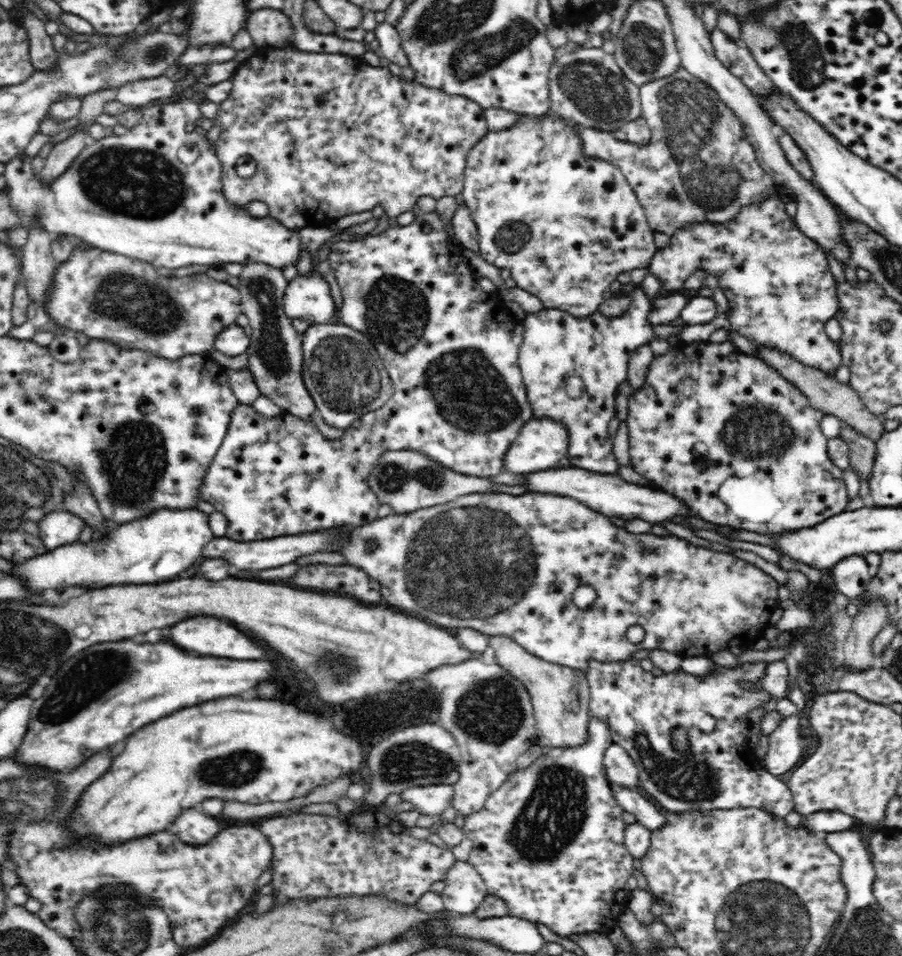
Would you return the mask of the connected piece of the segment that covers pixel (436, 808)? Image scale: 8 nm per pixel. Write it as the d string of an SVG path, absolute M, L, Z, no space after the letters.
M430 784L407 788L399 795L402 801L410 802L420 814L436 816L441 815L448 806L451 806L453 794L454 787L452 784Z

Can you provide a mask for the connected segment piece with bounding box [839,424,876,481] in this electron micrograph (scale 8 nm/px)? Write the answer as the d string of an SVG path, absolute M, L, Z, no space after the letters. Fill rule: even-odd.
M846 424L840 428L839 437L848 443L849 463L853 471L859 478L868 481L876 458L876 443Z

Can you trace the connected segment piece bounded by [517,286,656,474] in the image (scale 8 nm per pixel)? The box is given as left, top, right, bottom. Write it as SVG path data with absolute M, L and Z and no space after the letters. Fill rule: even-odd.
M637 286L632 294L629 307L622 316L605 318L598 310L588 318L576 318L569 312L557 308L543 309L537 313L526 313L521 324L524 340L520 344L519 364L526 396L535 418L558 420L568 431L568 458L570 466L592 472L614 474L619 464L613 453L613 440L608 434L608 424L615 417L614 400L620 384L627 380L629 358L639 346L648 345L656 339L652 325L647 321L653 304L650 297Z

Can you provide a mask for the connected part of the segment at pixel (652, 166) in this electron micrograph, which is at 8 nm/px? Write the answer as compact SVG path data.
M678 68L670 76L650 80L639 89L642 111L648 116L651 127L652 139L648 145L638 146L632 142L616 140L611 132L577 123L572 123L571 126L582 139L586 157L608 160L622 172L636 193L653 231L671 235L690 223L723 223L738 216L742 208L764 200L766 195L786 192L784 186L776 185L772 176L760 167L760 162L756 159L756 149L744 135L743 125L731 108L720 100L718 93L705 82L683 68Z

